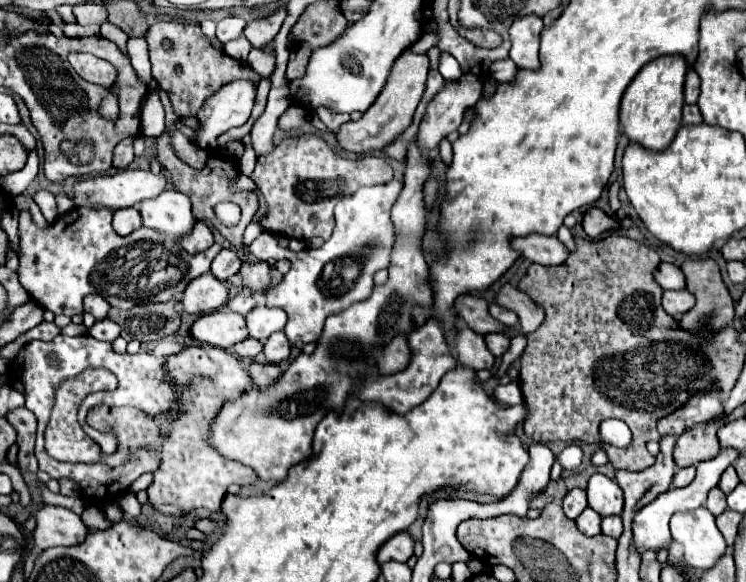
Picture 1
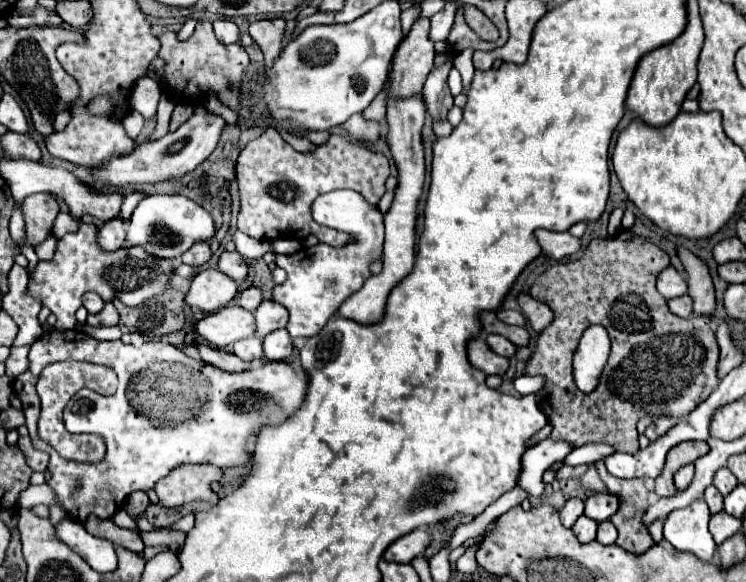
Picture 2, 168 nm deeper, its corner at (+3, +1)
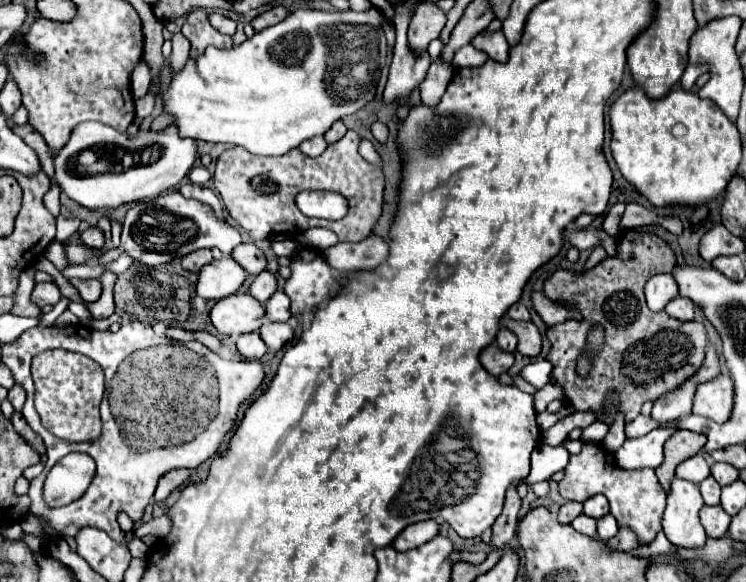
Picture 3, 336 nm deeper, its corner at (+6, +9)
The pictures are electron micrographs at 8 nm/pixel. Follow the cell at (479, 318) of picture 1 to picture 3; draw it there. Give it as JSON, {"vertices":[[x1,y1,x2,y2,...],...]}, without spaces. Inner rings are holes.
{"vertices":[[503,318,501,326,511,328,519,336,519,352,523,356,539,356,541,352,541,334,533,322,515,322,511,318]]}

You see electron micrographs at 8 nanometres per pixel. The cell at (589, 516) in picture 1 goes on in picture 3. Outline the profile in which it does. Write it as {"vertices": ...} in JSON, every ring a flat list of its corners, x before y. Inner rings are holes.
{"vertices":[[585,514,577,516,577,518,571,522,571,526,573,526,575,530,579,530,581,534,585,534,585,536,597,538,597,526,595,526,595,520,591,520,591,518,585,516]]}

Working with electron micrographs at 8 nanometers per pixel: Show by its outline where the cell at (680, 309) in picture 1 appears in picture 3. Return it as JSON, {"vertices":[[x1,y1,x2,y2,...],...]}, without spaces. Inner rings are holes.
{"vertices":[[677,296,675,300,671,300,665,308,665,312,681,322,691,322,693,320,693,312,695,312,695,306,689,302,689,300,683,300,681,296]]}

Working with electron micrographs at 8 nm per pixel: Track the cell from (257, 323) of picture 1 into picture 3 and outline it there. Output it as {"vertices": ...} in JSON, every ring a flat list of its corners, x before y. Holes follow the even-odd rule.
{"vertices":[[275,292,275,296,271,296,271,300,265,304,265,308,267,308,267,318,271,322,287,322,293,316,291,302,285,292]]}

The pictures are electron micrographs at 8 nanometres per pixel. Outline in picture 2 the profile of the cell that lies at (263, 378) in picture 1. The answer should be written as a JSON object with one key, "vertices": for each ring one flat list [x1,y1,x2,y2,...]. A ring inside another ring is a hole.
{"vertices":[[198,346,200,354,202,354,202,360,206,364,212,364,220,370,226,370,226,372,244,372,248,368,248,364,244,360,240,360,238,356,234,354,228,354,226,350,218,350,218,348,212,348,212,346]]}

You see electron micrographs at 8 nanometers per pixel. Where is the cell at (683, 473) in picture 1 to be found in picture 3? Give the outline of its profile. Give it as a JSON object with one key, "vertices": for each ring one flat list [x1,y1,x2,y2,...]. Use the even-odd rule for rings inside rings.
{"vertices":[[697,454,693,458,687,458,685,462,681,462,677,466,677,478,683,478,683,480,699,484,707,476,709,476,709,462,701,454]]}

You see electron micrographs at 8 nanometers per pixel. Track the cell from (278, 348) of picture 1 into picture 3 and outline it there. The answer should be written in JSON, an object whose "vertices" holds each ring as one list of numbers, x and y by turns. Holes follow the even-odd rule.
{"vertices":[[267,322,261,326,261,338,271,350,281,350,287,342,293,340,293,328,289,324]]}

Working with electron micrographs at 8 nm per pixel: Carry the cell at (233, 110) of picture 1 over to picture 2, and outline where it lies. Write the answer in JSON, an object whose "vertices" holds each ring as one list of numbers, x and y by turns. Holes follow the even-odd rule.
{"vertices":[[196,106,192,116,176,132,168,132,160,140,152,140,134,148,130,156,114,158,108,164,100,166,94,186,100,190,108,190,108,188,118,190,124,188,126,184,156,184,162,180,180,178,186,172,194,170,202,160,206,160,212,154,224,128,226,128,226,120,220,114,214,114,204,106]]}

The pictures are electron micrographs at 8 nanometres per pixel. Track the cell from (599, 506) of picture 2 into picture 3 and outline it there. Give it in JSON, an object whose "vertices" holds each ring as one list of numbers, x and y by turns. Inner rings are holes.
{"vertices":[[603,494,599,496,591,496,591,500,587,500,583,504,583,514,591,516,591,518,603,518,605,514,609,514,609,504,607,498]]}

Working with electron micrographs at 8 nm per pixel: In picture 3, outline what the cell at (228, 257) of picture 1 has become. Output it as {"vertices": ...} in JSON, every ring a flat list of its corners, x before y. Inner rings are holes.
{"vertices":[[239,244,231,256,253,276,261,274,267,268,267,258,255,244]]}

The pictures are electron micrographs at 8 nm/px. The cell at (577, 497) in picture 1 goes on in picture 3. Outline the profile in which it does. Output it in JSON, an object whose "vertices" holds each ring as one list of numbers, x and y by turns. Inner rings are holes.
{"vertices":[[565,502,559,510,559,522,561,524,571,524,579,514,583,512,583,504,575,504,575,502]]}

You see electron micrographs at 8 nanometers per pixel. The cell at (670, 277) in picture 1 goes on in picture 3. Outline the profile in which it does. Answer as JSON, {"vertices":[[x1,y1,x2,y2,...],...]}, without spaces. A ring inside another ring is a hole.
{"vertices":[[657,274,645,284,647,306,653,312,661,312,675,296,677,296,677,288,675,288,675,280,671,280,671,274]]}

